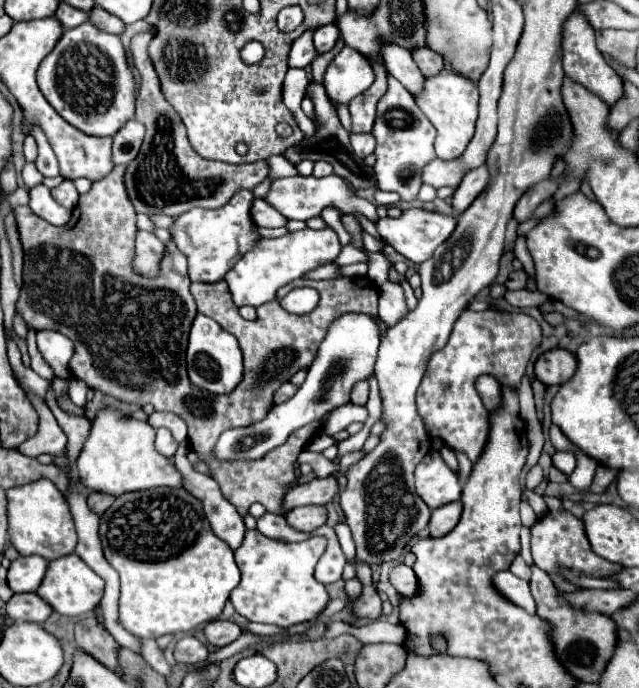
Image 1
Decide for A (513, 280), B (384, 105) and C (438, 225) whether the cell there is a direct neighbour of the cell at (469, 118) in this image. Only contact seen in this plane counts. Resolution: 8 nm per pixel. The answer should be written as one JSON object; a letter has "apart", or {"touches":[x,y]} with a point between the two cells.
{"A":"apart","B":{"touches":[430,123]},"C":"apart"}

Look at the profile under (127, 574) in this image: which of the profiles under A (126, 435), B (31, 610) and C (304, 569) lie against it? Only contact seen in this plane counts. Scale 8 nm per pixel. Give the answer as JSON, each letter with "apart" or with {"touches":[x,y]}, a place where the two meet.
{"A":{"touches":[147,489]},"B":"apart","C":{"touches":[240,574]}}

